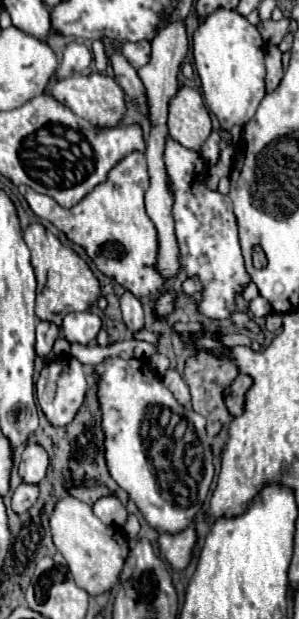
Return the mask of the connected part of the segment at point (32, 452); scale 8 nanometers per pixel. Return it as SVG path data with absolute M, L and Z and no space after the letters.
M28 443L24 453L22 453L22 463L20 463L20 475L26 483L40 483L46 475L48 467L48 453L42 445L38 443Z

